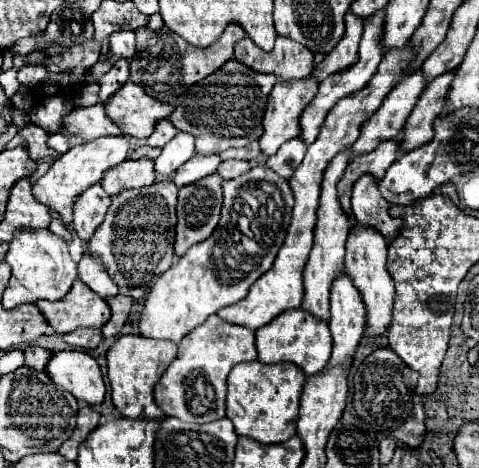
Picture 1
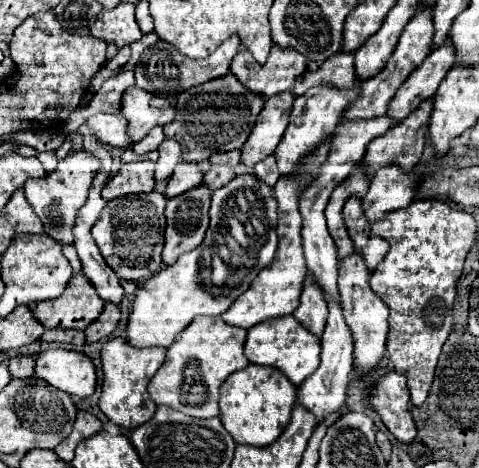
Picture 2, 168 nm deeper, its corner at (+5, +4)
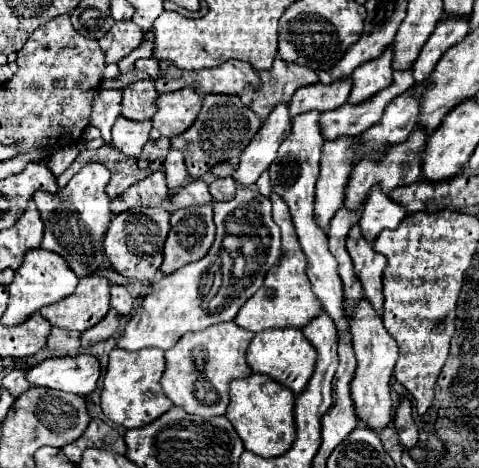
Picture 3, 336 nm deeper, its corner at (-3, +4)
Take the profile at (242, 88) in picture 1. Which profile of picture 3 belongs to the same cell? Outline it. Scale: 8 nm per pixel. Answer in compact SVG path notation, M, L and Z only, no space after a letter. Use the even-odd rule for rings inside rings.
M204 95L202 97L202 109L196 117L196 121L180 135L172 137L172 147L180 149L184 153L186 169L190 177L200 179L206 171L210 171L216 163L228 161L232 157L240 157L246 145L252 141L252 137L258 133L262 121L248 105L240 101L236 95Z

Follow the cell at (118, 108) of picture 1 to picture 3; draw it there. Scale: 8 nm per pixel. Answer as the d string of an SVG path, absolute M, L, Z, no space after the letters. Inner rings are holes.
M192 87L158 95L150 139L158 139L162 135L164 137L180 135L196 119L200 111L200 101L202 101L200 95L196 95Z

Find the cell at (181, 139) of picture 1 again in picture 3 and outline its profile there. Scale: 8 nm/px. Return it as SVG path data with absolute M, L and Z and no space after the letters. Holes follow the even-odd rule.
M178 149L168 151L166 161L164 161L164 173L166 173L166 183L168 183L170 191L176 191L186 183L188 171L186 171L186 165L184 165L184 157Z

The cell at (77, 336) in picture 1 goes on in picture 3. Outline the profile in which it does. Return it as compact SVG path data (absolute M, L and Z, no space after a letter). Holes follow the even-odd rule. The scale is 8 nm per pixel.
M52 327L48 337L48 349L52 355L76 355L80 353L80 333Z

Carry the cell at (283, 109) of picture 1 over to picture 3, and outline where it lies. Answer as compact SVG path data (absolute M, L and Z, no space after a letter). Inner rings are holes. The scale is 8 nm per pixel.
M278 103L276 109L262 123L262 129L250 141L240 157L240 165L234 173L234 179L242 185L254 185L262 171L270 167L276 159L278 145L288 137L292 129L292 119L286 103Z

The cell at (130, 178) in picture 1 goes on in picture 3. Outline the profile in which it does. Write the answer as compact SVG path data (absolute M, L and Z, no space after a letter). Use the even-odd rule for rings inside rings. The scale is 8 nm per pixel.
M154 171L152 175L144 177L142 181L128 187L120 197L110 201L112 213L122 213L124 209L136 207L158 207L162 199L168 197L168 187L164 181L162 171Z

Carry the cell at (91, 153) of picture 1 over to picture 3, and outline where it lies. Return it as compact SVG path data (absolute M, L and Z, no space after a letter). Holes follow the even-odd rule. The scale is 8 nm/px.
M94 161L84 165L64 189L58 189L58 193L36 191L32 197L44 221L42 247L62 255L78 277L92 275L98 267L106 265L106 255L102 251L102 237L112 219L112 211L108 207L110 197L104 191L108 181L110 171L104 169L102 163Z

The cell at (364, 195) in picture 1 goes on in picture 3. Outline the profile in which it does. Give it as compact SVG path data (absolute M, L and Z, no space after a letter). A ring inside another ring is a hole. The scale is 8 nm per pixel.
M352 225L346 249L354 261L354 269L358 279L362 281L362 291L368 301L372 301L372 307L382 313L382 271L386 267L386 257L376 253L368 241L364 241L364 235L360 231L360 225Z

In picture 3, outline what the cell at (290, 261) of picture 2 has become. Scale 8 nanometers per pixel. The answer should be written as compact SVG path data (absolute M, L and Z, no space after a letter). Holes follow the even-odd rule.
M276 193L270 195L270 201L272 201L272 217L282 231L284 253L282 253L276 269L272 269L272 273L268 273L268 277L264 279L260 293L256 293L256 297L252 297L252 301L248 301L248 305L244 305L244 309L240 309L240 313L234 319L236 325L250 329L254 333L270 329L270 327L298 327L298 329L302 329L312 317L322 313L322 305L320 305L318 297L312 293L310 279L306 275L306 255L304 255L300 241L296 237L290 209L288 209L286 201L282 197L278 197Z

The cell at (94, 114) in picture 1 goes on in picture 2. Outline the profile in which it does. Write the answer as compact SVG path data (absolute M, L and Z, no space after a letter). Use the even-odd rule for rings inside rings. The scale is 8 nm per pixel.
M98 113L96 117L92 117L90 121L86 121L86 125L94 131L94 135L98 137L100 143L110 145L110 147L120 147L126 149L132 145L128 133L126 133L126 125L128 121L124 121L122 115L106 115L106 113Z

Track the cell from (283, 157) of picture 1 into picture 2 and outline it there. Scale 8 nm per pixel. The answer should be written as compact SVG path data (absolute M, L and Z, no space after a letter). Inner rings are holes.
M270 155L270 157L266 157L264 161L256 163L256 167L254 167L254 175L260 177L260 181L264 181L266 185L274 185L274 183L280 179L280 173L278 173L274 155Z

